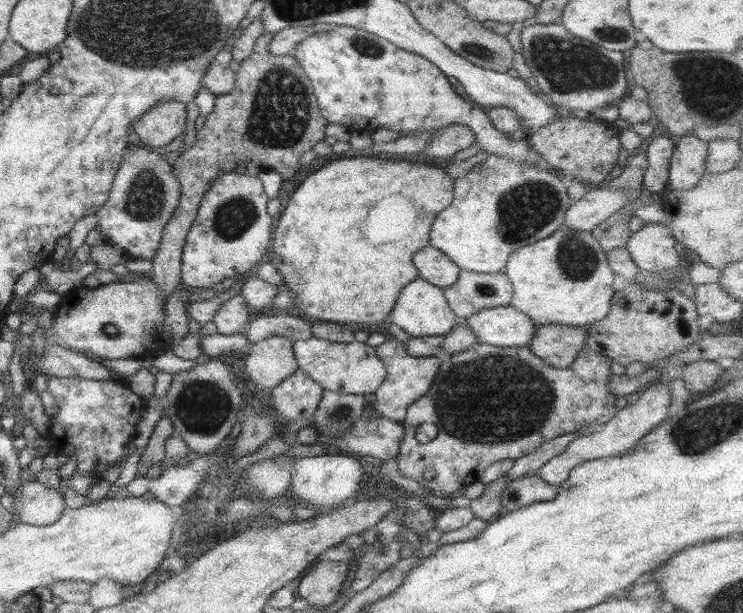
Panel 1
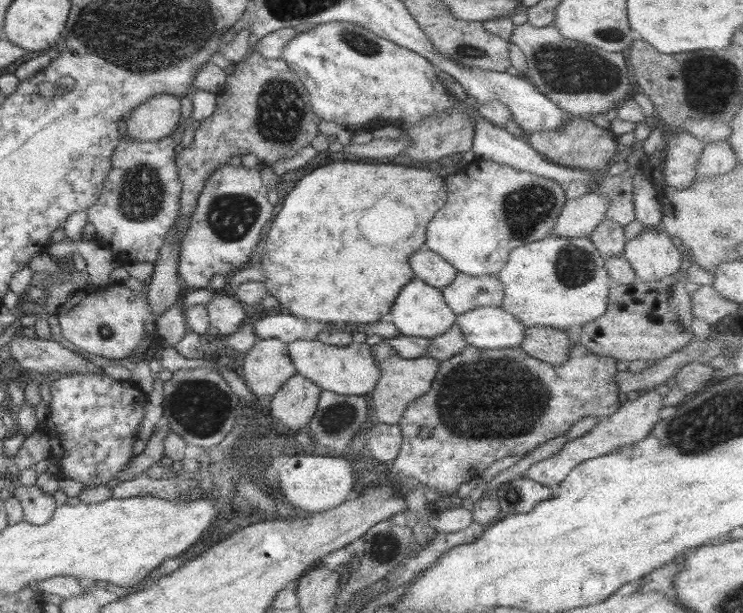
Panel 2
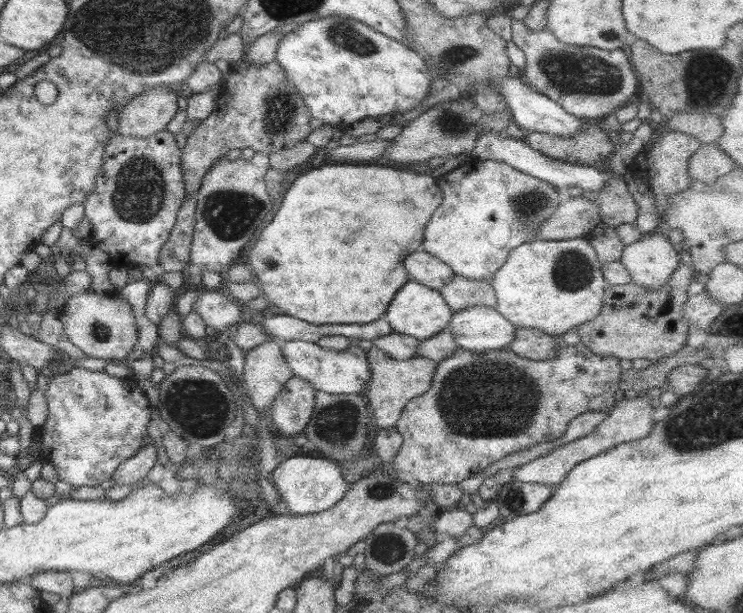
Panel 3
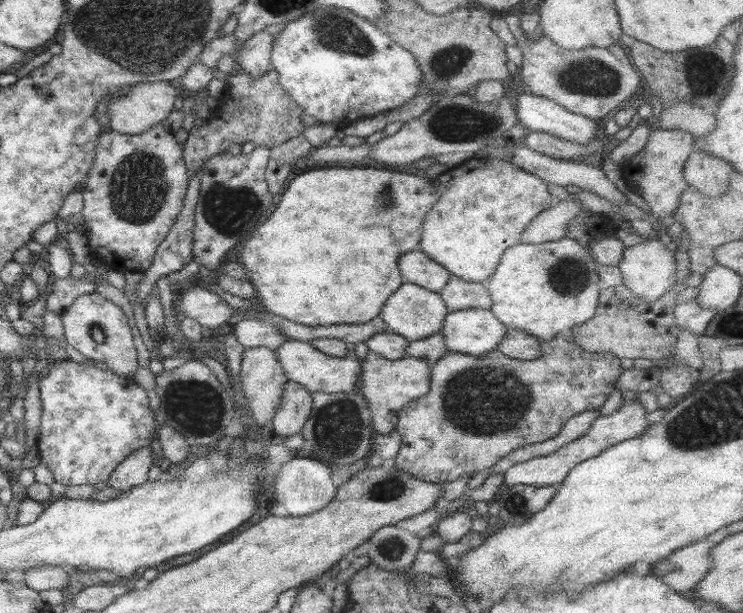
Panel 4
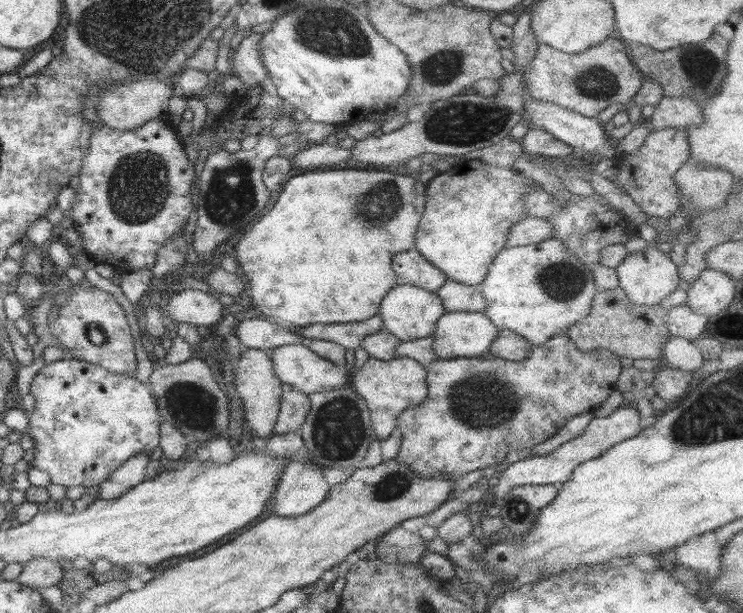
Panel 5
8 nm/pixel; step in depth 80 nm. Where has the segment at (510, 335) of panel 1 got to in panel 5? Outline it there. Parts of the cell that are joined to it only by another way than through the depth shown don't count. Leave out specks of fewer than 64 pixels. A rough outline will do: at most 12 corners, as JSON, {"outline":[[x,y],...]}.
{"outline":[[482,312],[445,313],[431,337],[438,360],[489,354],[499,329]]}

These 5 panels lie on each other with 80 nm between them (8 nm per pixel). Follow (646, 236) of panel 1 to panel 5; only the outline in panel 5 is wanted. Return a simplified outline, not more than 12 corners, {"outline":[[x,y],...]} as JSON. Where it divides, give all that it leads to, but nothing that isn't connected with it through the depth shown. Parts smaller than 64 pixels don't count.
{"outline":[[649,245],[615,272],[634,306],[668,303],[681,282],[668,253]]}

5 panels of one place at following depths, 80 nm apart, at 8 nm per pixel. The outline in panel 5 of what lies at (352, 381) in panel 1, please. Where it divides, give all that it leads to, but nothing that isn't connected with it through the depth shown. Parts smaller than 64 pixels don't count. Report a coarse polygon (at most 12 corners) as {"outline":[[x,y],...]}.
{"outline":[[302,344],[272,350],[281,382],[307,395],[350,386],[346,367]]}

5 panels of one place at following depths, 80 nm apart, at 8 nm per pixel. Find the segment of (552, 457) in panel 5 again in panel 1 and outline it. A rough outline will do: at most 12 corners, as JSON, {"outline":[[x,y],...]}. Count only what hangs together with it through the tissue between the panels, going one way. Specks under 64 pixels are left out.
{"outline":[[670,386],[639,390],[535,475],[558,486],[588,460],[622,455],[668,418]]}

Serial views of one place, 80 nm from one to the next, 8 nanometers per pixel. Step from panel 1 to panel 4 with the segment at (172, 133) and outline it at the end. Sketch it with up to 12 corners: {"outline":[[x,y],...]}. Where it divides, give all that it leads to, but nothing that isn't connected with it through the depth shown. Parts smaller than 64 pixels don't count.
{"outline":[[169,81],[140,82],[109,100],[110,129],[146,132],[182,94]]}

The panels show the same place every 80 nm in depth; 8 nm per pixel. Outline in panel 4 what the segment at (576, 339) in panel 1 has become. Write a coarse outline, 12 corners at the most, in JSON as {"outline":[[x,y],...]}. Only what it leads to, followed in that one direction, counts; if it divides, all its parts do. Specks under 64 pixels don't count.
{"outline":[[507,327],[498,352],[514,360],[536,360],[540,340]]}

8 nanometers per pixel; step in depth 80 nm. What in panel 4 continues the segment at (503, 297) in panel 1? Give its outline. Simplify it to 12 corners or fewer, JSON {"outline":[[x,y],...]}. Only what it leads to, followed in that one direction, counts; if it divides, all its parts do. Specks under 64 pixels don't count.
{"outline":[[452,275],[439,293],[448,312],[492,309],[484,284]]}

